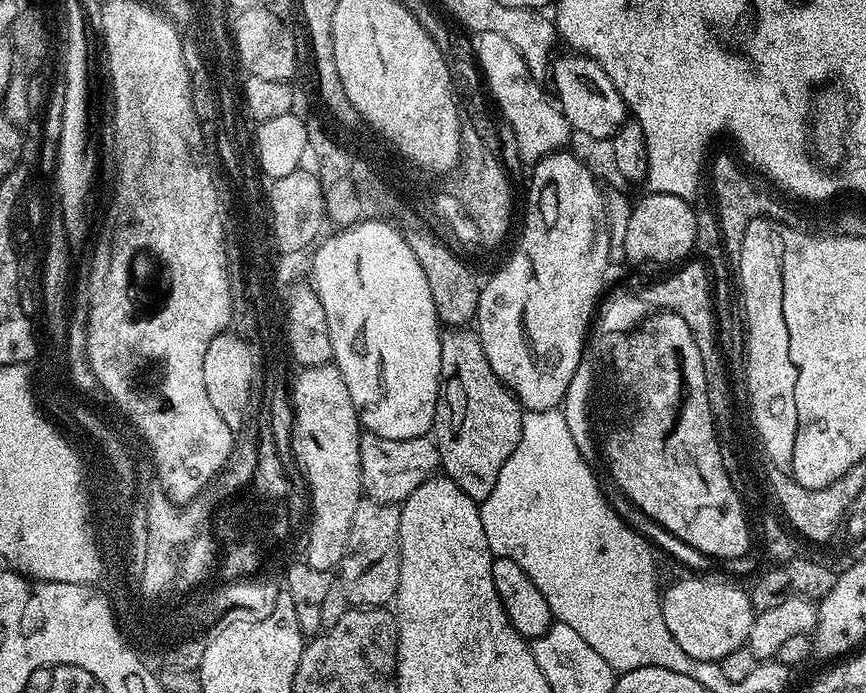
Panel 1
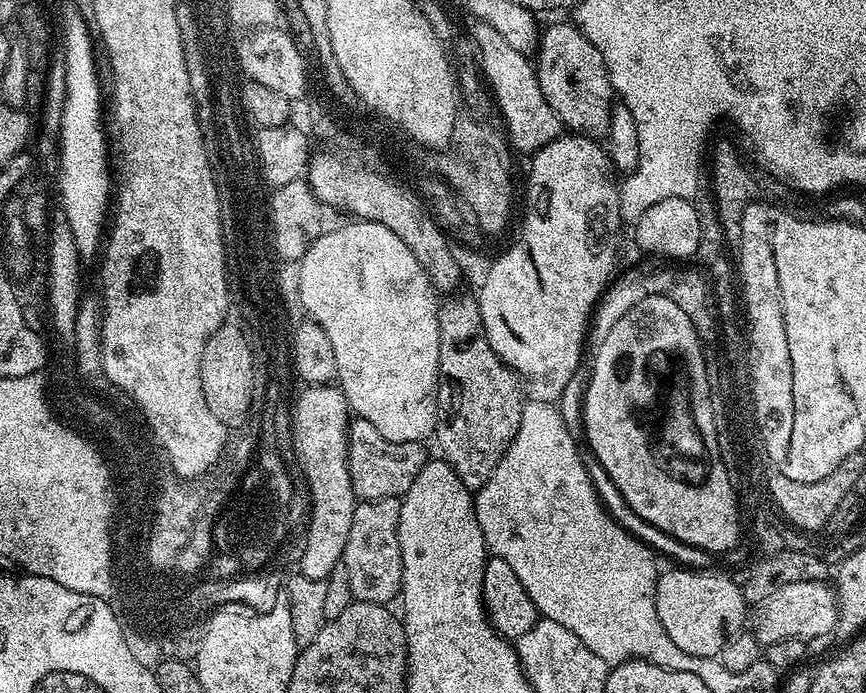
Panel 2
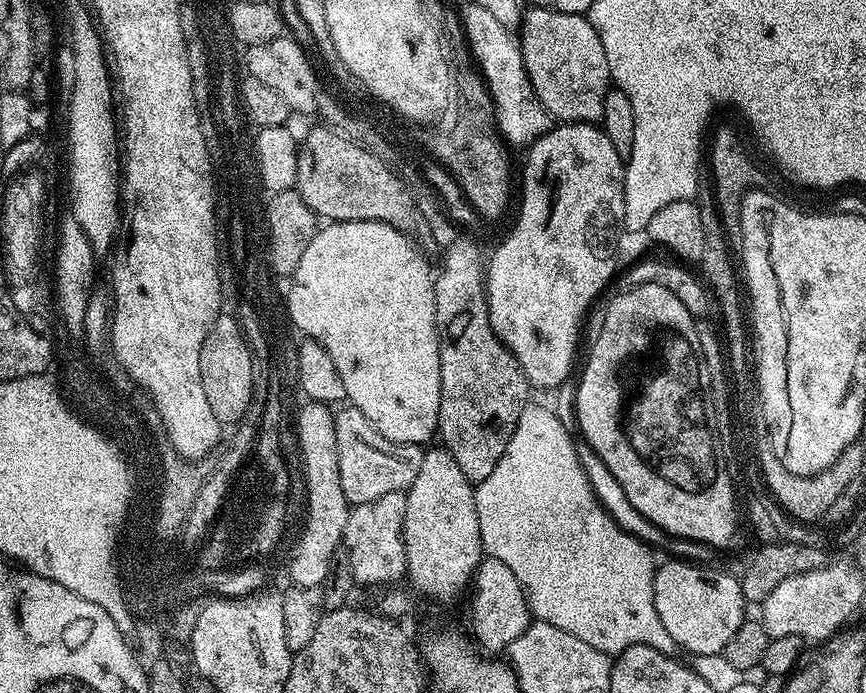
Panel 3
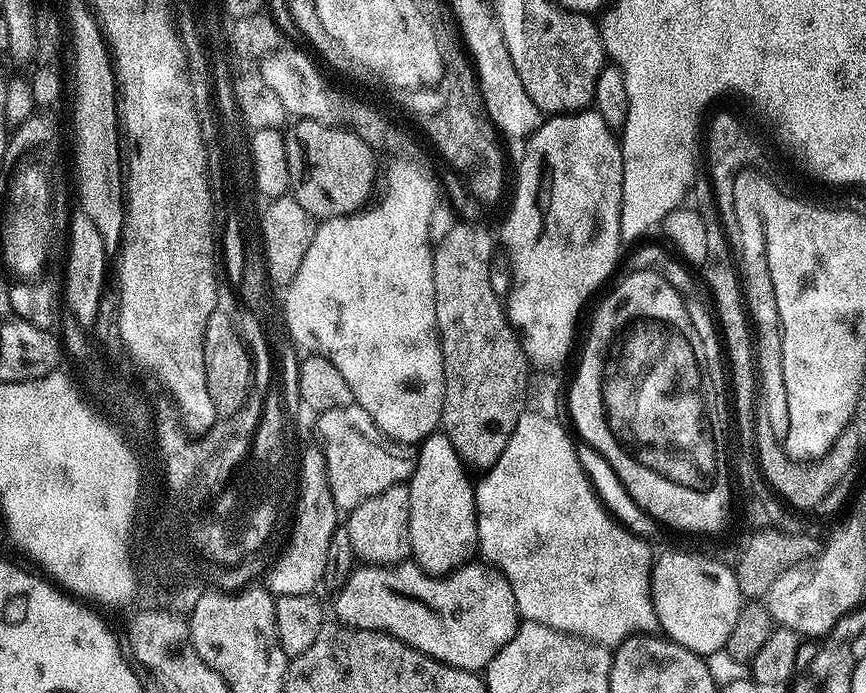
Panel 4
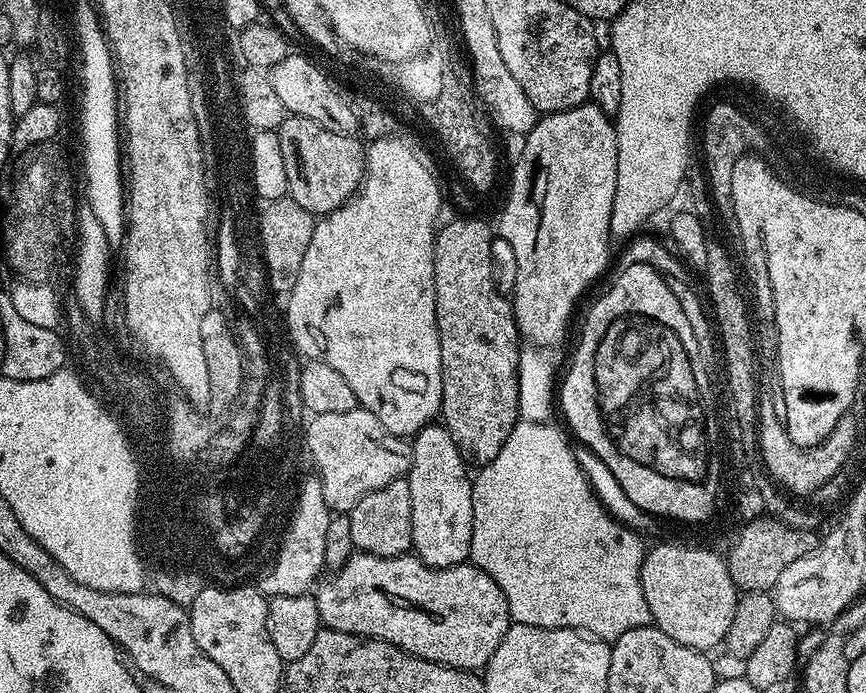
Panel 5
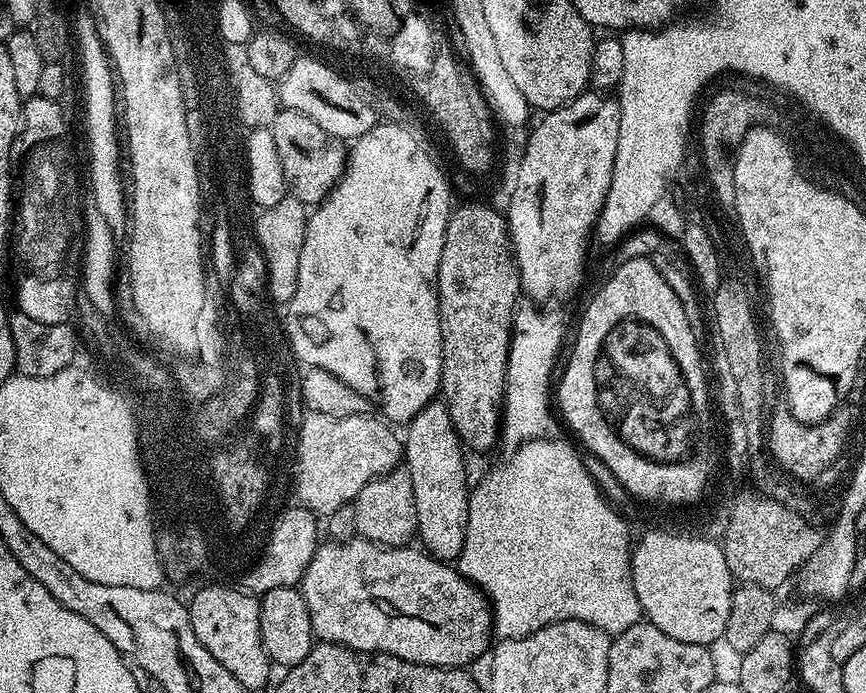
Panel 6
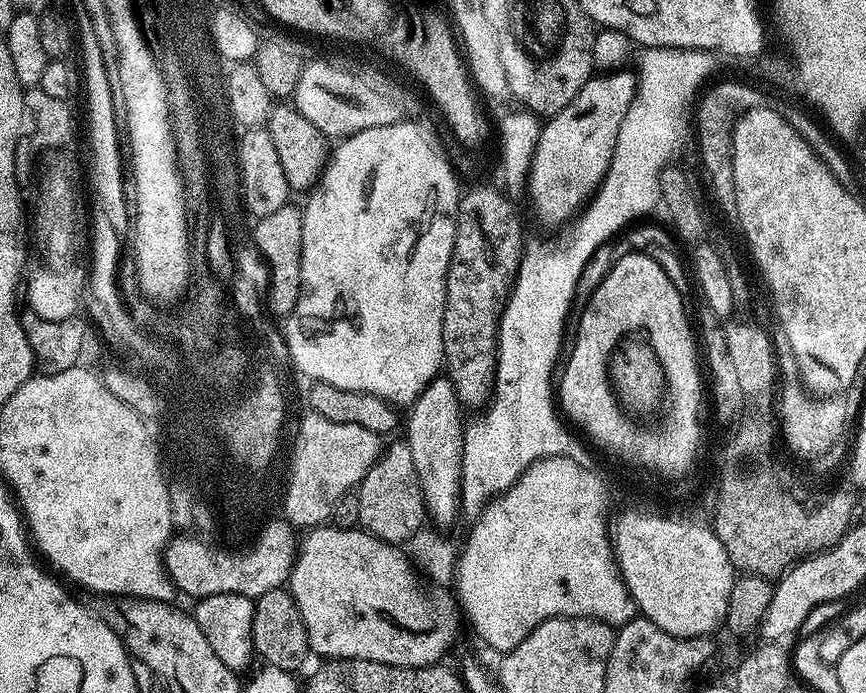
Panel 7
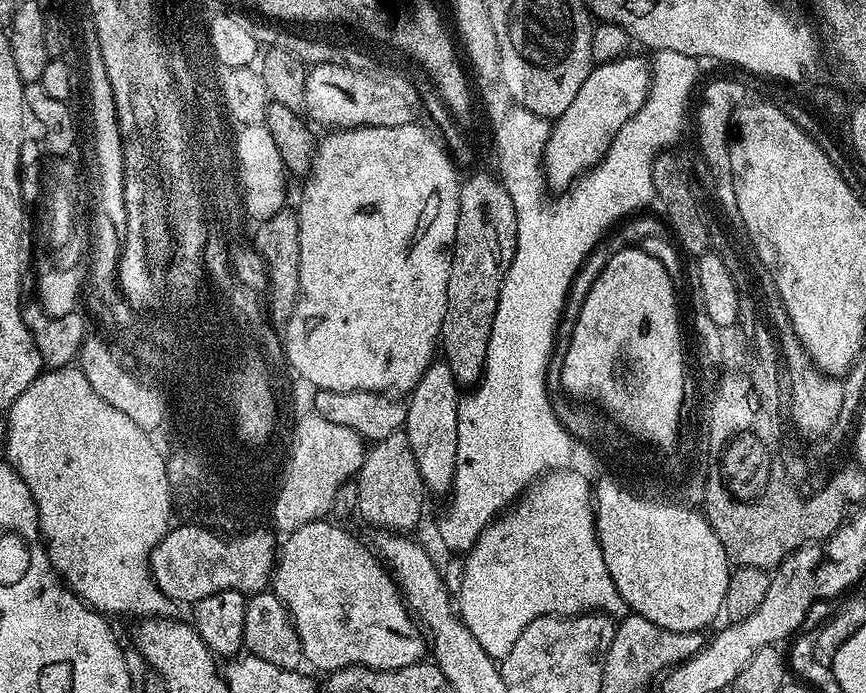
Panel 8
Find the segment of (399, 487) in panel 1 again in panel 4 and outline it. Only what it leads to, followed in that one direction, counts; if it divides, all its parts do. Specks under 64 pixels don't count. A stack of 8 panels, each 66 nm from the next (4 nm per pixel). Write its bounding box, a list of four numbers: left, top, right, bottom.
[315,402,417,514]

